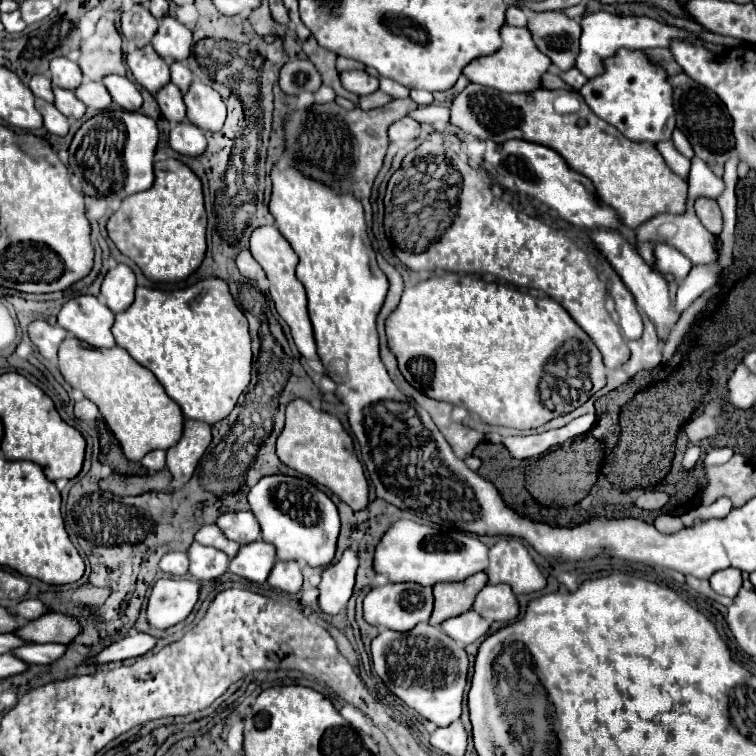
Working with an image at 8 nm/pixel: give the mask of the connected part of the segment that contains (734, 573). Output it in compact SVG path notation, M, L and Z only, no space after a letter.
M724 568L724 570L718 570L712 574L710 578L710 586L714 592L722 594L722 596L728 596L728 598L734 598L736 592L742 588L742 574L740 570L736 568Z

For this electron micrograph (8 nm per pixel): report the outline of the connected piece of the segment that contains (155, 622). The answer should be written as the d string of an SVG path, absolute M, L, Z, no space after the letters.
M162 578L148 598L146 620L152 628L166 630L182 622L198 600L198 584L188 578Z

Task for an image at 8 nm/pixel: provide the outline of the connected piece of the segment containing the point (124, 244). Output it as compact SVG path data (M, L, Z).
M168 158L154 164L154 184L152 188L132 194L122 200L118 212L114 212L106 224L110 240L116 248L140 266L144 276L154 282L176 282L190 276L202 262L206 252L206 212L200 178L180 160Z

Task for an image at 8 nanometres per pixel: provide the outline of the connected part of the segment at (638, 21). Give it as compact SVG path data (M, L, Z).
M594 12L582 16L582 38L580 38L580 54L576 58L576 68L586 76L586 78L596 78L604 72L604 60L616 56L620 48L626 50L642 50L642 48L668 48L668 42L672 38L684 38L696 44L704 44L696 40L690 32L656 22L646 16L616 16L610 12Z

